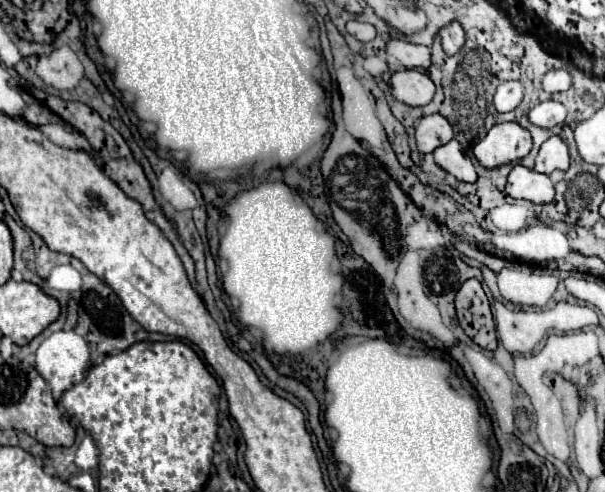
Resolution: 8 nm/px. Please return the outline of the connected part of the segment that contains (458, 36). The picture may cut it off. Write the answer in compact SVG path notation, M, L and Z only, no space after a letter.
M457 21L441 29L441 45L447 55L455 55L465 45L465 33Z

